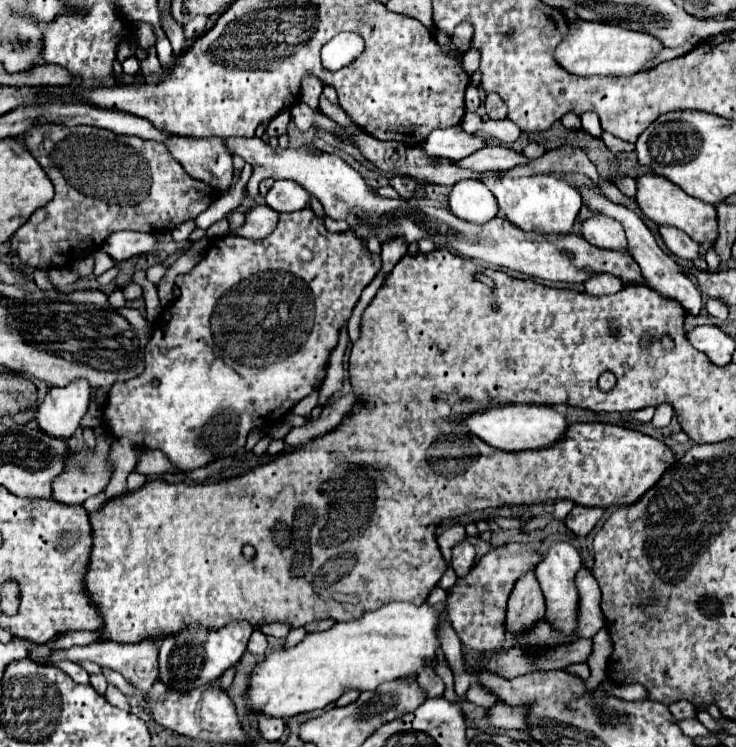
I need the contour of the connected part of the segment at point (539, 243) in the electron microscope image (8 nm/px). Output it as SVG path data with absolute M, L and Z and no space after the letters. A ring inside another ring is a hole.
M229 136L225 138L225 148L233 154L233 156L241 156L245 162L253 164L257 170L253 170L251 180L247 182L247 194L251 200L255 200L259 196L257 184L263 178L273 176L275 180L295 180L299 186L303 186L307 192L311 192L325 208L325 214L331 216L333 220L345 220L351 226L351 232L361 238L363 242L367 242L371 236L375 236L381 244L389 242L389 240L397 240L401 238L405 244L419 244L421 240L431 240L437 248L447 248L451 252L457 252L461 256L467 258L477 258L481 262L493 264L493 266L501 266L501 268L509 268L509 270L517 270L529 276L537 276L543 280L551 280L551 282L585 282L591 274L599 274L599 272L609 272L613 276L619 276L623 280L623 284L635 284L641 282L645 284L643 276L639 276L639 266L633 260L627 260L627 256L619 256L617 252L607 252L601 248L595 248L593 244L589 244L587 240L583 240L581 236L575 234L559 234L559 236L543 236L537 232L523 232L515 226L511 226L509 220L503 218L493 218L487 224L467 224L465 220L459 220L457 216L453 216L447 208L433 208L433 206L411 206L407 200L401 198L387 198L381 194L375 194L363 180L363 176L351 168L349 164L345 164L339 156L335 154L311 154L305 148L287 148L287 150L271 150L269 144L265 144L261 138L237 138L237 136Z

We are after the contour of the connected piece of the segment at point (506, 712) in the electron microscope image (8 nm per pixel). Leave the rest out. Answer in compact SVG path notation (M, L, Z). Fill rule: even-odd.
M497 702L495 706L487 708L485 722L497 730L509 730L509 728L525 730L525 726L527 726L525 712L527 712L527 708L513 708L503 702Z

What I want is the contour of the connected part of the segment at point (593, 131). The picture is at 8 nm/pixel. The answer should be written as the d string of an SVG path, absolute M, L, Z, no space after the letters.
M585 112L583 116L581 116L581 128L585 130L585 132L589 132L591 136L601 136L601 124L599 124L599 118L593 114L593 112Z

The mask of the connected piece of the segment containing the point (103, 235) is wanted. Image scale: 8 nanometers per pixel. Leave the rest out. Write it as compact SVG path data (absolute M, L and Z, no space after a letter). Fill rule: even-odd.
M53 122L33 124L25 130L25 134L17 136L17 140L23 140L25 148L37 158L39 166L55 186L53 200L37 208L9 240L11 250L19 256L19 260L33 268L69 268L71 264L75 264L81 252L83 256L87 256L93 252L93 246L97 252L103 242L119 230L159 232L165 228L175 228L187 220L193 220L217 198L217 194L213 194L213 188L199 180L193 180L171 156L167 146L155 140L119 136L95 126L67 128Z

